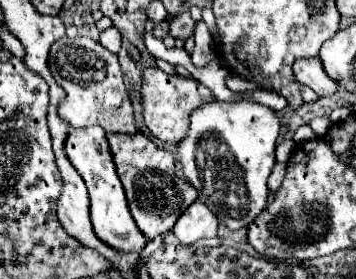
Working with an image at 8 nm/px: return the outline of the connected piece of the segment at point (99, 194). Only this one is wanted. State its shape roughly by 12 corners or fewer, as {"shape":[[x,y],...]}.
{"shape":[[103,128],[71,130],[65,152],[89,190],[97,238],[141,252]]}

